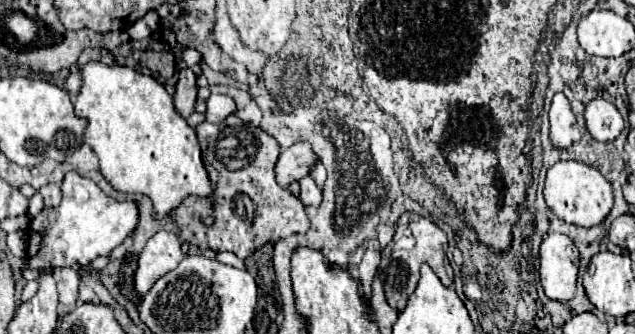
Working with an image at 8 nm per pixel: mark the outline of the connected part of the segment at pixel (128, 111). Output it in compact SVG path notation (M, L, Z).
M90 62L84 68L74 66L70 72L80 72L84 78L84 86L76 98L74 110L80 118L88 120L84 142L96 152L100 160L100 172L112 184L112 188L122 194L146 194L152 202L152 216L156 220L170 218L188 196L214 196L216 184L210 180L202 164L196 130L190 128L174 110L172 96L160 82L156 82L152 76L138 74L134 68L118 64L106 66L102 62Z

